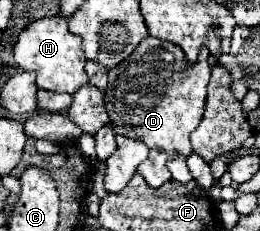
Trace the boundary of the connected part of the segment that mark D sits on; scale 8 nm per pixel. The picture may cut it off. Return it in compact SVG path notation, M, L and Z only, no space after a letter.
M147 36L135 52L109 70L109 82L105 88L105 108L109 112L109 122L115 126L115 134L135 138L147 144L149 156L137 168L151 188L171 180L167 170L167 160L173 154L191 154L189 134L199 126L203 118L203 108L207 102L207 84L211 76L209 48L199 52L195 64L187 62L183 50L177 44Z

